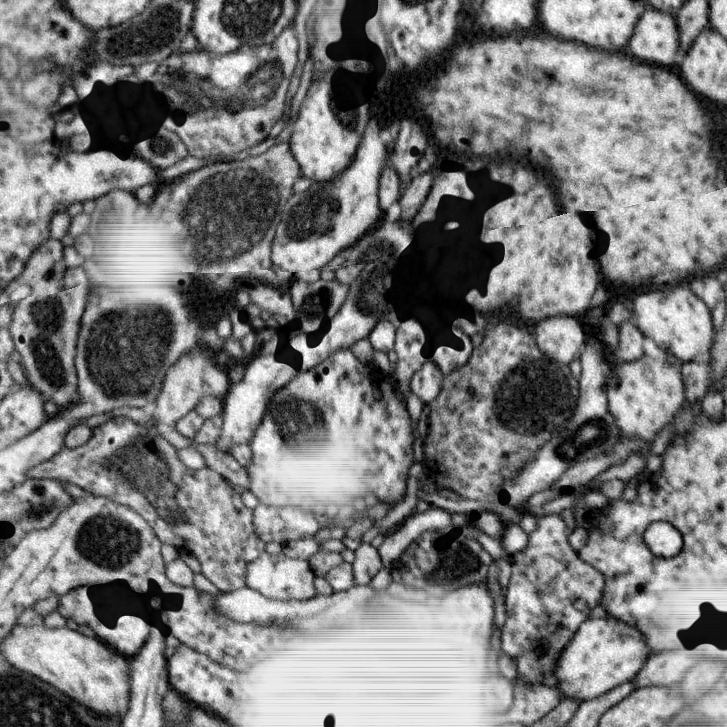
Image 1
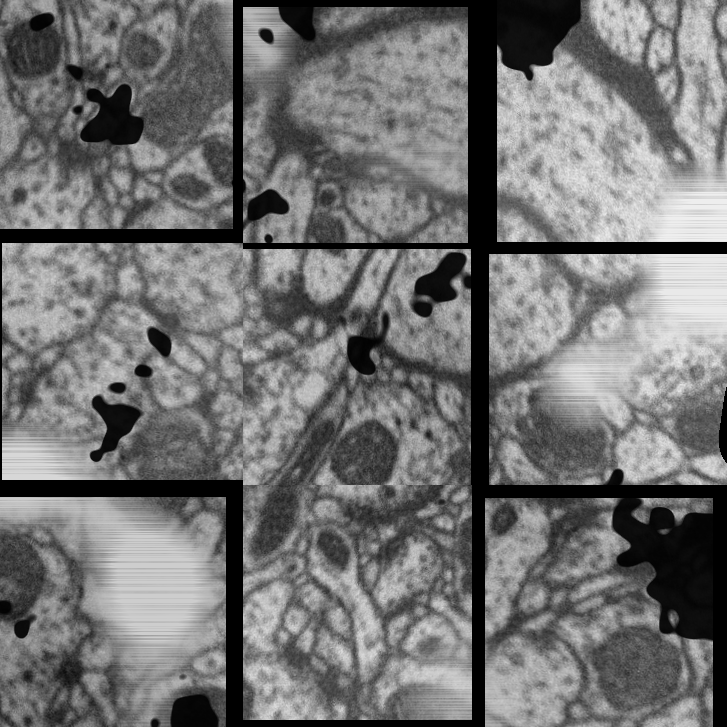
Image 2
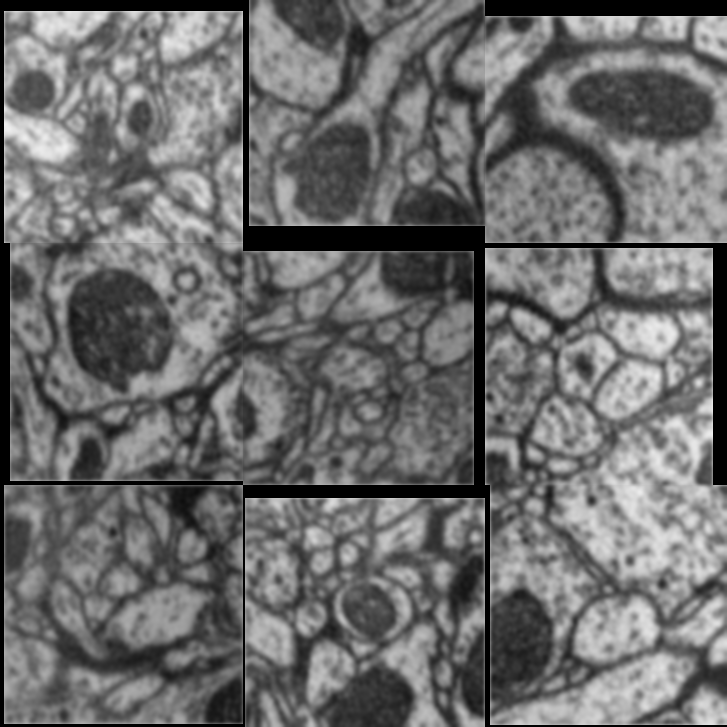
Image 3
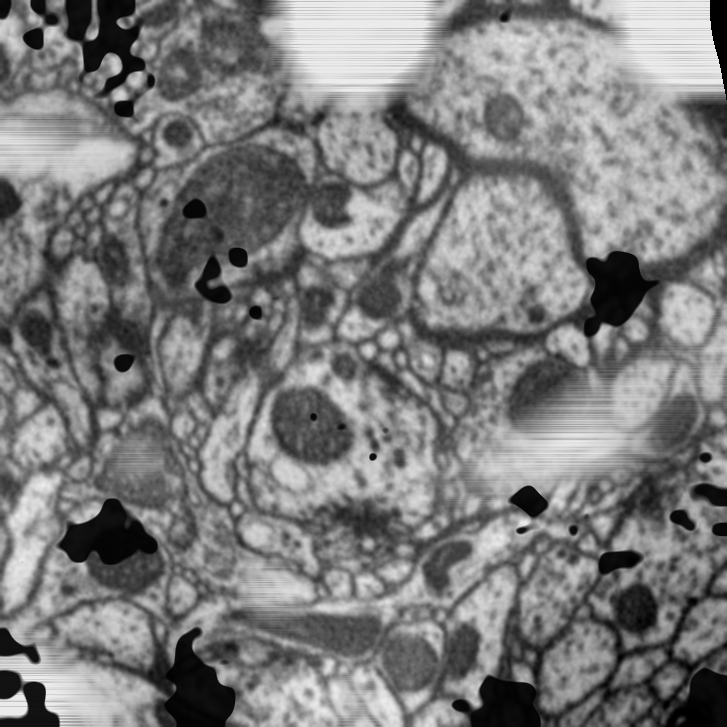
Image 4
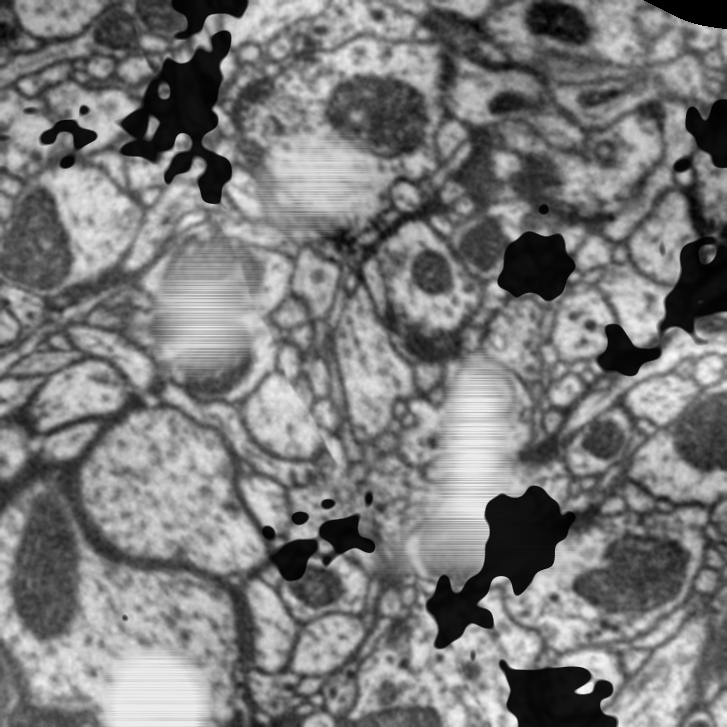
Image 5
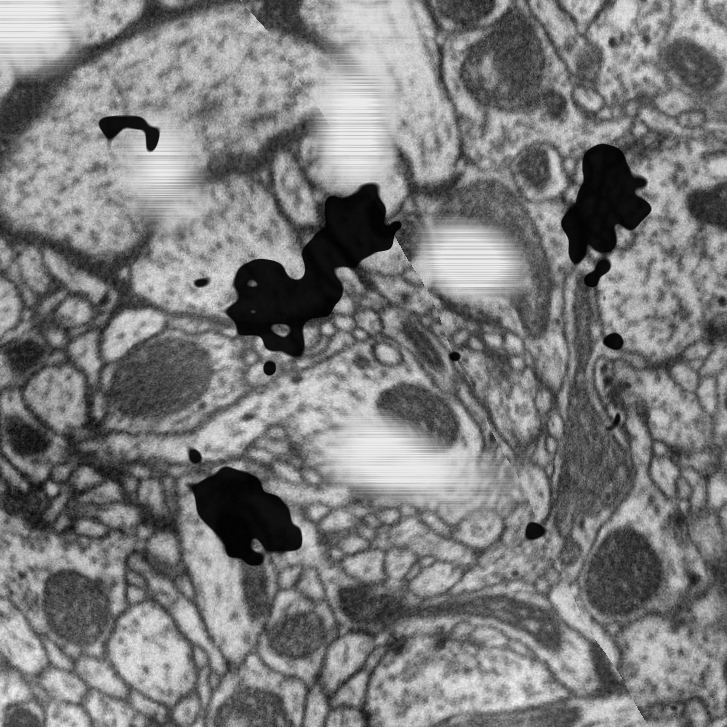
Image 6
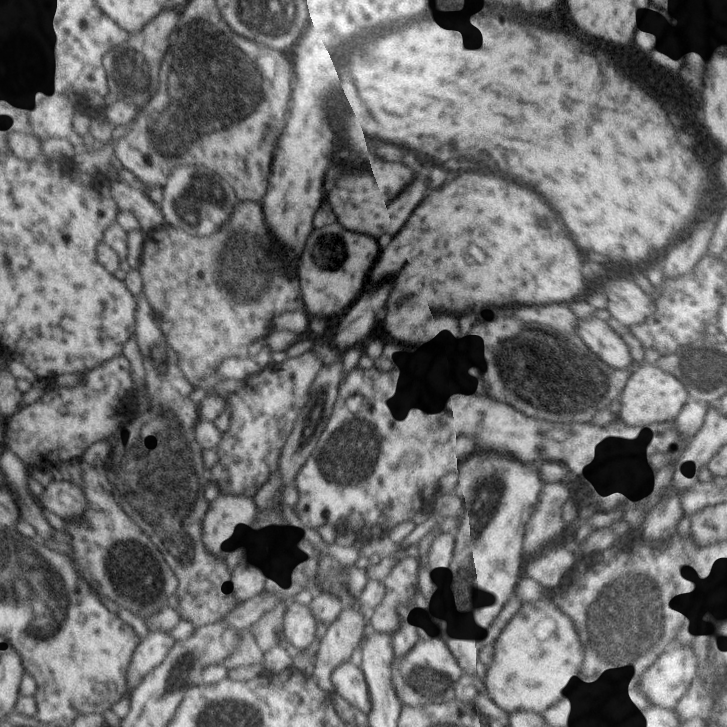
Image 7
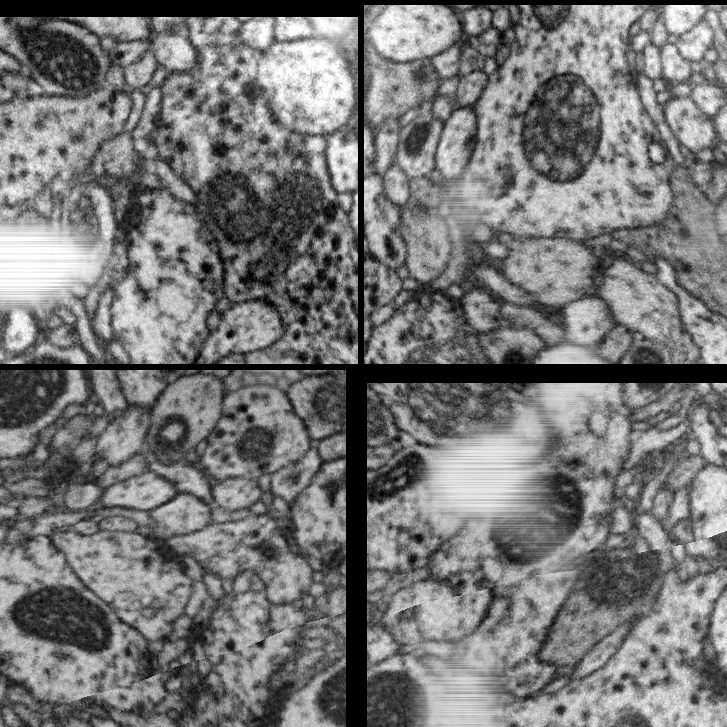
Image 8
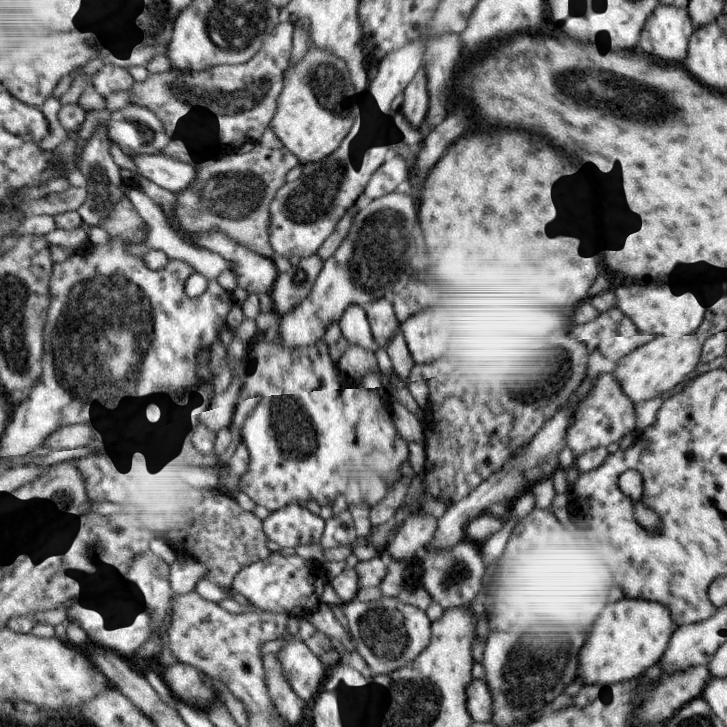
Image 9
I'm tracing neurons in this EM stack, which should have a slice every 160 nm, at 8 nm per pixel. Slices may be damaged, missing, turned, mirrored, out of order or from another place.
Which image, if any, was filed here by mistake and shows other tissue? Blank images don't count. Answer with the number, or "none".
8

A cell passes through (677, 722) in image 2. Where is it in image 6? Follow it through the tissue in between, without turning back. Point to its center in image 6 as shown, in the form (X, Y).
(19, 644)

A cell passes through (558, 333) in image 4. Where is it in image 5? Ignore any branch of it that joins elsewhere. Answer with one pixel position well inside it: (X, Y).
(266, 502)

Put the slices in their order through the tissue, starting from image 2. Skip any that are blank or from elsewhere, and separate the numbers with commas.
2, 7, 6, 4, 1, 9, 3, 5

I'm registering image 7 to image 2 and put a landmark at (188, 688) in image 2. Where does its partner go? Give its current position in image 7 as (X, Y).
(222, 696)

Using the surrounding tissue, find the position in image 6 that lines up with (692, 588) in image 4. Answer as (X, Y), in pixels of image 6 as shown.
(17, 585)

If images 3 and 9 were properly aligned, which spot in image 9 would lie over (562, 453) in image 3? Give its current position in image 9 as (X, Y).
(586, 435)

